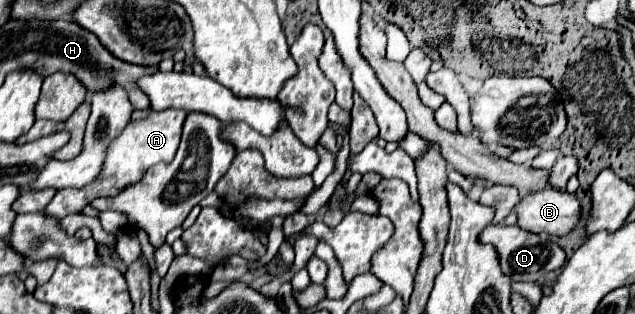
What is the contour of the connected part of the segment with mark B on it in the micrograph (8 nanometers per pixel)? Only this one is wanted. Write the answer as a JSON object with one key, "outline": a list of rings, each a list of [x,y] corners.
{"outline":[[[545,187],[531,191],[515,205],[517,225],[535,235],[565,235],[579,221],[579,201],[573,193]]]}

